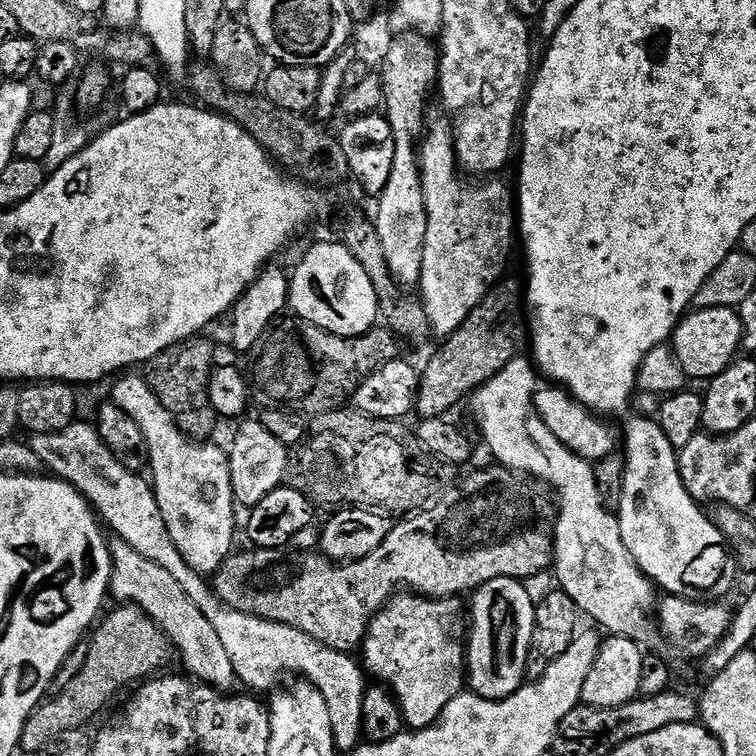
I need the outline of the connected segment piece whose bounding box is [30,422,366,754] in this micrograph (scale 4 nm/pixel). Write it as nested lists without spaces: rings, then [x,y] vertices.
[[[73,422],[66,430],[38,432],[31,437],[34,454],[42,458],[45,469],[53,477],[73,484],[92,505],[97,517],[109,529],[113,528],[115,539],[132,546],[142,558],[162,566],[186,590],[186,598],[206,614],[210,626],[218,633],[218,639],[234,666],[237,681],[253,693],[271,693],[280,672],[297,672],[297,677],[313,684],[326,698],[326,710],[330,710],[330,726],[334,742],[341,753],[351,753],[362,740],[362,698],[366,687],[366,674],[347,652],[339,652],[298,630],[289,624],[276,624],[273,620],[261,620],[239,612],[216,595],[209,581],[188,565],[186,558],[178,554],[178,546],[162,522],[162,510],[158,510],[156,491],[147,479],[133,469],[122,466],[120,459],[102,442],[91,423]]]

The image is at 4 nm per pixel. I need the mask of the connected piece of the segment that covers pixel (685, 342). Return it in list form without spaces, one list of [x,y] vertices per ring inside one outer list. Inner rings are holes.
[[[700,306],[689,311],[670,337],[672,353],[678,358],[685,377],[707,382],[722,374],[737,359],[743,343],[740,313],[732,306]]]

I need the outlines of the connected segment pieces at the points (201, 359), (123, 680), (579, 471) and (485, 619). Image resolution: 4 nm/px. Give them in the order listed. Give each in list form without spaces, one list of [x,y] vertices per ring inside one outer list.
[[[197,334],[189,340],[178,342],[166,350],[162,350],[155,358],[146,365],[146,379],[150,390],[158,394],[158,402],[170,410],[175,416],[176,424],[181,432],[189,440],[204,442],[216,428],[218,417],[215,410],[210,406],[210,394],[208,383],[212,377],[212,370],[216,352],[208,340],[203,340],[203,335]]]
[[[132,606],[127,611],[112,612],[108,620],[101,619],[95,625],[88,640],[86,664],[78,676],[62,694],[45,699],[30,714],[20,739],[23,751],[39,754],[43,748],[50,746],[50,742],[54,742],[54,738],[70,730],[83,729],[88,726],[84,724],[90,723],[119,694],[120,688],[147,681],[163,669],[160,667],[167,662],[168,655],[171,657],[174,652],[164,632],[140,608]]]
[[[531,359],[511,360],[489,384],[472,393],[470,404],[476,424],[499,467],[545,480],[558,501],[554,521],[554,577],[559,591],[574,601],[579,613],[592,618],[609,635],[646,644],[656,634],[648,620],[648,609],[657,607],[657,589],[626,550],[620,517],[599,496],[593,465],[575,456],[536,415],[533,404],[538,391],[536,376],[538,372]]]
[[[494,578],[471,593],[470,631],[466,636],[466,680],[471,691],[487,700],[505,700],[526,683],[528,651],[534,634],[536,606],[523,583]]]

